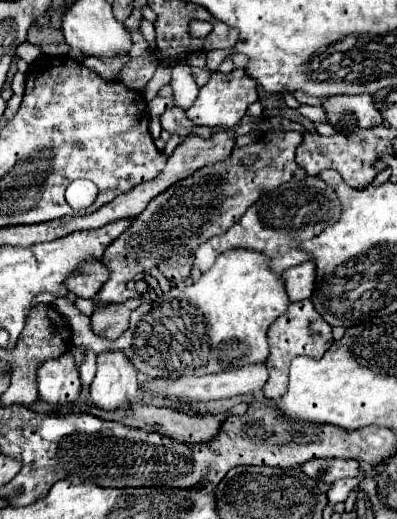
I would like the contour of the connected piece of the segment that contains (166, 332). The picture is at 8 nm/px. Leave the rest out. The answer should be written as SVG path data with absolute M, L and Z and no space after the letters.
M257 250L223 252L217 256L215 264L201 274L197 288L181 288L181 292L171 290L165 302L155 300L141 304L131 316L129 330L117 340L105 340L93 334L89 318L67 298L55 300L53 308L65 314L75 346L93 348L97 354L121 350L139 372L151 378L205 376L229 366L239 368L267 360L267 330L291 304L281 274L273 274L269 262L271 260Z

